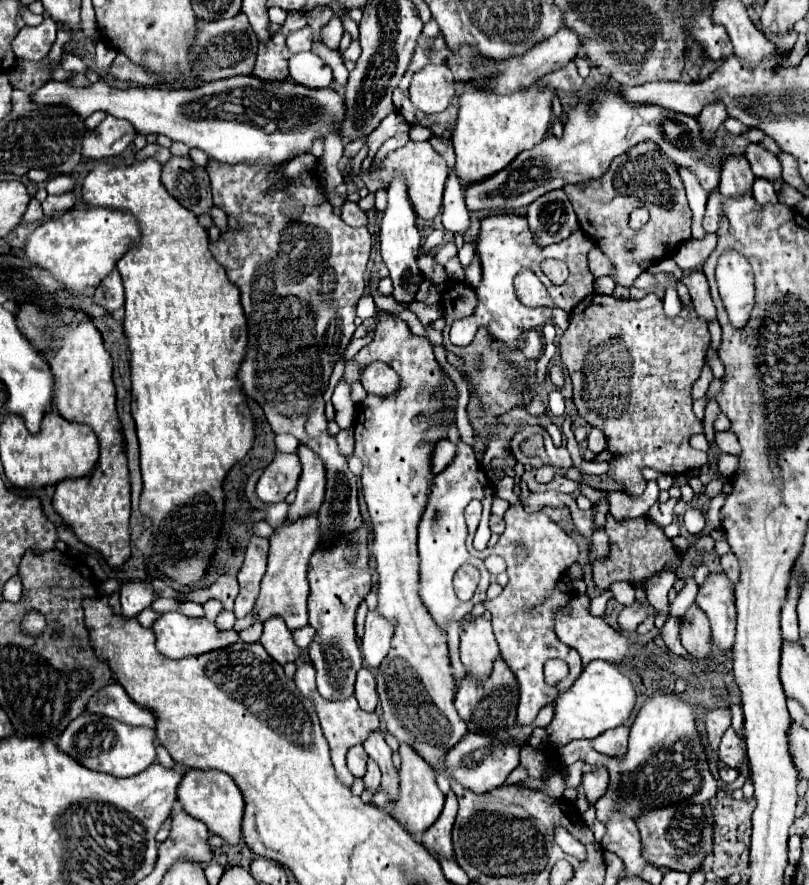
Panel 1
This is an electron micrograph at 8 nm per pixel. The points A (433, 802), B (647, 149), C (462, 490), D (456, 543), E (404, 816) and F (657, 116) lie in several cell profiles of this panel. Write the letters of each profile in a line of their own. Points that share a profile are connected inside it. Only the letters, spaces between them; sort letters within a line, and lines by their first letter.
A E
B
C D
F

